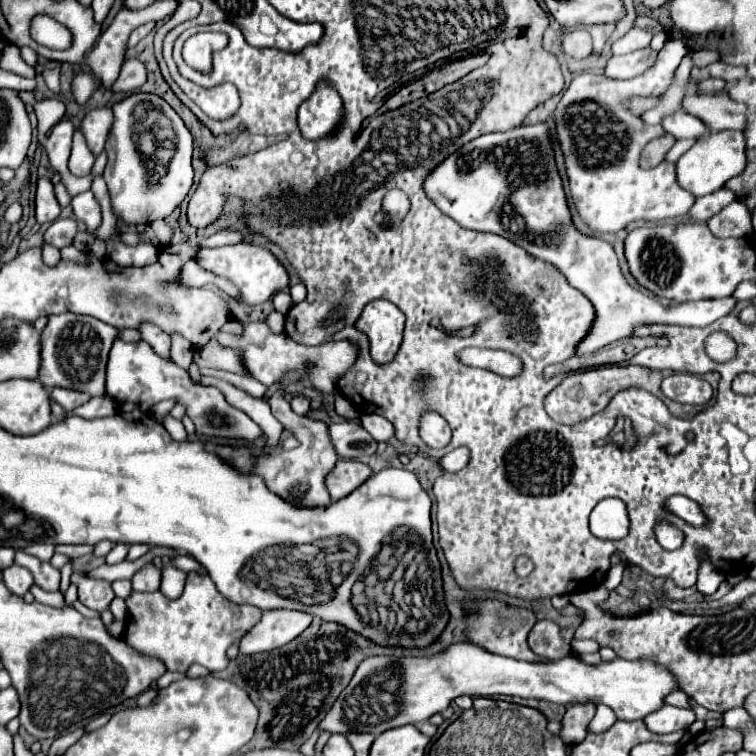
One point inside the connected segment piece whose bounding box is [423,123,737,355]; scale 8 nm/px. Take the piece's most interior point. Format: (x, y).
(507, 183)

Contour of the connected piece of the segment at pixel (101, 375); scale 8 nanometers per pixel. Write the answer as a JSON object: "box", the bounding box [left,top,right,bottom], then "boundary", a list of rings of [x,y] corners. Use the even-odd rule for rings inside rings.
{"box":[41,313,117,397],"boundary":[[[75,313],[51,315],[41,337],[41,385],[73,389],[91,397],[105,395],[105,365],[115,337],[117,329],[95,317]]]}

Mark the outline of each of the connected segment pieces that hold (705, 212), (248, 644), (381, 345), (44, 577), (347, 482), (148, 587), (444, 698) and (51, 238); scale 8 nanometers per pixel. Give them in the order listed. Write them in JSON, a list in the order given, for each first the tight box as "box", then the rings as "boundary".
[{"box":[687,189,735,221],"boundary":[[[719,189],[717,193],[709,193],[705,197],[699,197],[687,215],[691,221],[707,221],[715,213],[719,213],[725,205],[729,205],[731,201],[735,201],[733,193],[729,193],[727,189]]]},{"box":[239,609,311,653],"boundary":[[[275,609],[275,611],[263,611],[261,621],[243,635],[239,643],[241,653],[263,653],[283,647],[285,643],[293,641],[299,633],[303,633],[311,625],[311,615],[303,611],[291,611],[291,609]]]},{"box":[357,299,405,364],"boundary":[[[375,299],[363,309],[357,329],[367,333],[371,357],[377,364],[386,364],[393,359],[393,353],[401,345],[403,325],[405,317],[391,301]]]},{"box":[15,551,59,591],"boundary":[[[23,551],[15,553],[15,565],[21,565],[33,573],[35,585],[39,585],[45,591],[59,591],[59,571],[53,569],[49,563],[39,561],[33,555],[27,555]]]},{"box":[325,459,371,501],"boundary":[[[337,459],[335,467],[327,473],[325,485],[331,495],[331,501],[339,501],[353,493],[363,481],[371,477],[371,469],[359,461]]]},{"box":[131,563,161,593],"boundary":[[[149,563],[141,571],[137,571],[131,581],[133,581],[135,591],[153,593],[161,587],[161,569],[157,569],[153,563]]]},{"box":[319,643,677,735],"boundary":[[[451,643],[447,649],[431,657],[377,655],[361,661],[351,683],[329,709],[319,729],[331,733],[355,731],[379,735],[393,727],[421,723],[447,709],[459,695],[519,695],[557,705],[603,703],[615,711],[617,719],[633,721],[657,711],[663,705],[663,697],[675,687],[677,683],[673,675],[649,661],[625,661],[617,657],[613,661],[601,661],[599,665],[587,665],[577,657],[565,657],[557,661],[529,663],[493,655],[471,643]]]},{"box":[43,219,77,249],"boundary":[[[57,219],[45,231],[43,239],[45,239],[45,243],[49,243],[53,247],[63,249],[63,247],[71,245],[75,233],[77,233],[77,221],[75,219]]]}]

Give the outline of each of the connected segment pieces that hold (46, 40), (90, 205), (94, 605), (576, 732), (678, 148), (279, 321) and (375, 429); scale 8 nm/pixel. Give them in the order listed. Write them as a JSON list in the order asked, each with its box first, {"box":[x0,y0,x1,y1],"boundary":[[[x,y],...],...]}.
[{"box":[31,13,73,49],"boundary":[[[45,13],[31,19],[31,37],[49,49],[69,49],[73,43],[71,31]]]},{"box":[71,193,101,231],"boundary":[[[82,193],[76,195],[71,201],[73,214],[78,222],[85,223],[85,227],[91,231],[95,231],[101,223],[101,209],[93,197],[93,193]]]},{"box":[71,573,115,613],"boundary":[[[73,573],[71,581],[77,583],[77,587],[79,587],[79,601],[83,605],[87,605],[89,609],[95,609],[99,613],[109,609],[113,597],[115,597],[113,591],[111,591],[111,583],[109,581],[89,579],[89,577],[77,575],[77,573]]]},{"box":[561,705,595,745],"boundary":[[[575,705],[575,707],[567,709],[567,713],[563,717],[561,739],[569,745],[581,743],[587,735],[587,723],[593,719],[593,715],[595,715],[593,705]]]},{"box":[665,141,693,163],"boundary":[[[677,141],[671,149],[669,149],[669,153],[665,155],[665,161],[669,161],[669,163],[675,163],[689,147],[693,145],[693,141]]]},{"box":[265,311,285,333],"boundary":[[[271,311],[271,313],[267,313],[267,317],[265,317],[265,323],[269,325],[269,329],[271,329],[273,333],[283,333],[285,315],[283,315],[283,313],[279,313],[279,311]]]},{"box":[359,413,395,443],"boundary":[[[361,413],[359,421],[361,421],[361,425],[373,435],[375,441],[387,443],[389,439],[395,437],[395,427],[393,427],[393,423],[387,421],[385,417],[381,417],[381,415],[375,415],[375,413]]]}]

